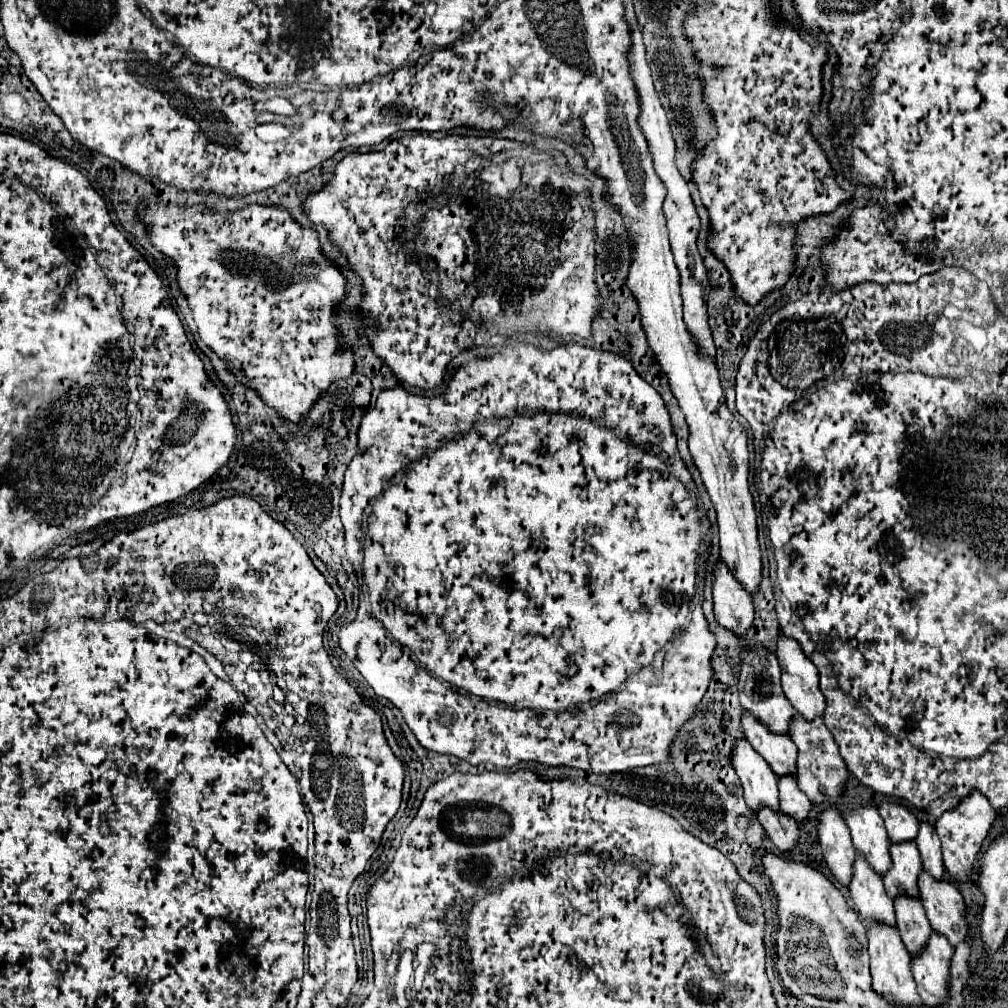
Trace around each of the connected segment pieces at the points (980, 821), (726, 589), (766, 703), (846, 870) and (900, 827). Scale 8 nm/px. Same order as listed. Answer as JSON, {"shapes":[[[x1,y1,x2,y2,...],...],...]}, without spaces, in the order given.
{"shapes":[[[974,791,972,795,968,795,966,799,960,801,960,805,956,809,946,811,938,821,936,821,936,833,942,841,942,853,944,853,944,867,948,869,948,873,956,879,956,883,966,883,972,875,974,869,974,861,982,849,984,839,990,833,990,827,996,819,996,811,990,807,988,799]],[[718,561,714,581,714,615,716,621,734,637,744,637,754,621,752,597,738,585,728,567]],[[756,647,752,651,740,653,742,659,742,673,740,673,740,681,738,681,738,693,740,693,740,705,752,713,754,719,762,721,762,725,766,723,766,727,770,729,770,733,776,735,790,735,790,725,792,719,798,715,790,701,786,699,786,695,782,693,780,687,780,665,774,653,766,651,764,647]],[[828,809,818,819,818,835,824,853,824,861,832,875,848,887,852,881,852,865,856,859,856,849,850,839,850,829,836,809]],[[882,803,880,815,884,819,890,843,914,841,914,837,918,835,918,819,906,807,898,803]]]}

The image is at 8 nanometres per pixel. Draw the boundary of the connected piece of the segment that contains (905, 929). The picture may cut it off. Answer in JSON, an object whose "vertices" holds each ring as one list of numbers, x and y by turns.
{"vertices":[[912,897,894,899,894,907,896,907,896,921,898,921,896,927,900,931,902,943,910,953,910,957,916,957,926,949,926,941,932,933,924,907,918,899]]}

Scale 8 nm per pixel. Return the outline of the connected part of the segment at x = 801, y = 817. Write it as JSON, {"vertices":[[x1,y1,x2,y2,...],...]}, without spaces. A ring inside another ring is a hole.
{"vertices":[[780,777,778,789,780,789,780,809,782,809,782,813,794,817,796,823,806,821,812,805,810,805,808,797,798,789,796,779,794,777]]}

